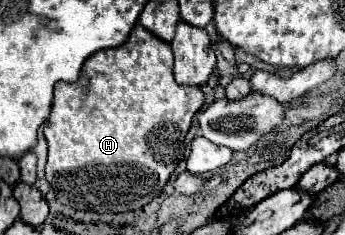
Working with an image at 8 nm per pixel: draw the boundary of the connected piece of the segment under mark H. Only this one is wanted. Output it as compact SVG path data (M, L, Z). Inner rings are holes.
M140 24L134 26L130 38L118 46L118 48L110 48L110 50L100 50L96 54L92 54L84 66L82 66L82 74L74 84L66 84L66 82L58 82L56 90L54 90L54 100L52 100L52 112L50 118L44 126L44 136L48 142L48 162L46 162L46 180L50 182L50 186L56 190L58 202L72 206L76 210L98 210L98 212L118 212L118 210L136 210L146 206L148 202L152 202L164 188L164 184L168 182L170 174L174 172L176 164L184 158L184 136L190 128L190 122L194 118L194 114L200 110L200 106L204 104L204 94L198 86L180 86L174 80L172 74L172 48L170 44L162 42L160 38L156 38L154 34L150 34L148 30L144 30Z

